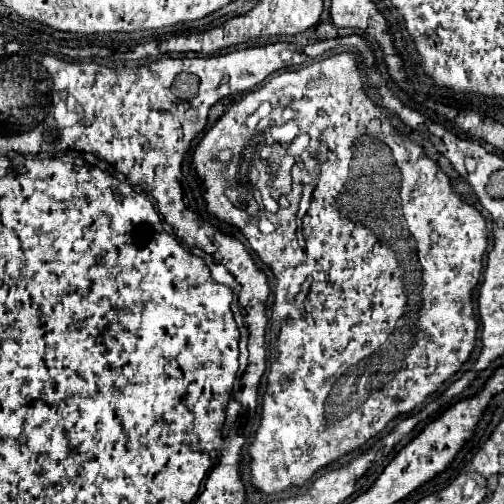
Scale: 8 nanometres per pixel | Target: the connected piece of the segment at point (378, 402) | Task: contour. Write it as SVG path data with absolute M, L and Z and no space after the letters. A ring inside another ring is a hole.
M338 53L332 55L324 61L316 61L308 67L302 67L298 71L284 71L276 77L272 77L268 83L264 83L260 89L246 93L242 100L236 102L214 123L214 127L210 127L204 137L198 141L194 155L192 155L192 165L198 173L198 177L204 183L204 201L206 201L206 211L210 215L214 215L216 219L234 225L242 231L242 235L248 239L252 251L260 257L260 261L264 265L268 265L276 277L276 292L274 293L274 302L272 305L272 317L270 317L271 329L276 331L276 343L278 357L276 361L272 361L270 365L270 373L268 373L268 387L264 393L264 401L262 401L262 419L256 431L254 441L248 447L248 455L250 455L250 483L254 489L258 489L262 495L274 495L280 493L288 487L304 487L318 469L328 467L330 463L338 461L340 457L360 449L366 441L370 441L372 437L380 435L386 425L396 419L402 413L410 413L414 407L418 407L428 395L436 393L444 381L448 381L452 375L456 375L460 371L460 367L470 359L472 351L474 351L474 343L476 343L476 331L478 331L478 319L474 313L474 303L472 303L472 291L480 281L480 271L482 271L482 259L484 253L488 251L488 227L486 227L486 219L482 217L482 213L464 203L450 185L448 175L424 153L424 149L420 145L416 145L414 141L406 139L404 135L400 135L396 131L396 127L392 125L392 121L386 117L386 113L382 111L382 107L378 107L368 95L366 95L366 85L360 79L360 69L356 63L356 55L354 53ZM288 121L296 121L298 123L298 135L311 135L310 142L306 151L310 155L317 152L322 144L328 147L328 155L326 161L322 163L322 173L318 173L318 183L312 191L312 203L308 213L302 217L302 221L296 219L296 203L292 199L292 203L287 208L280 207L274 215L274 233L264 235L258 231L258 225L254 225L254 221L246 219L246 223L242 225L242 209L238 209L236 205L230 203L230 199L224 195L224 185L228 183L232 188L238 187L238 176L240 167L240 153L244 149L246 139L257 136L260 132L271 131L272 127L280 127ZM230 147L234 149L234 159L230 163L220 163L218 161L218 151ZM396 167L400 171L400 185L398 185L398 193L396 193ZM306 277L312 277L310 283L310 291L306 295L304 301L304 313L295 311L295 299L299 296L300 285L304 283Z

